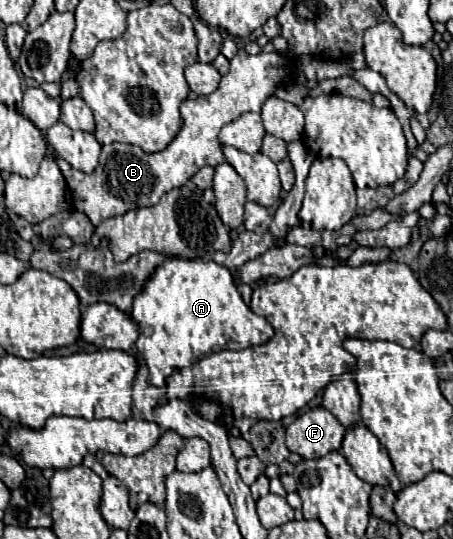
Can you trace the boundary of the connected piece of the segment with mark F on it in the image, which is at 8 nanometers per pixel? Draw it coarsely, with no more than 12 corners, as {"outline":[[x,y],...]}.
{"outline":[[325,407],[287,427],[303,459],[339,451],[346,431]]}

